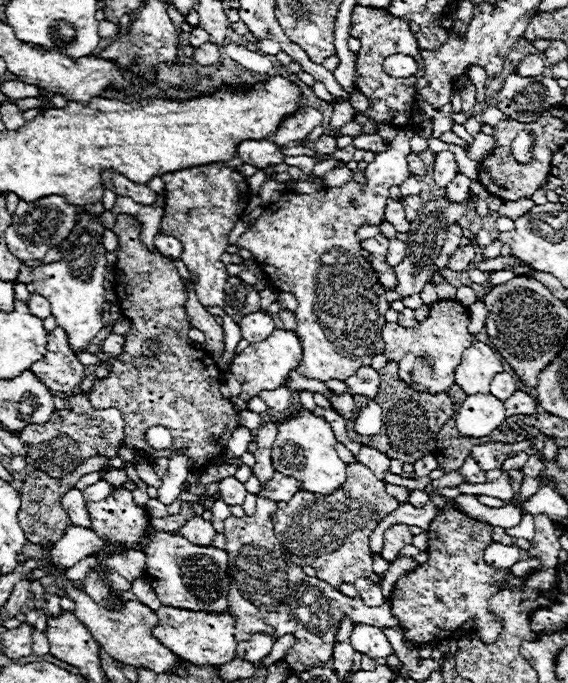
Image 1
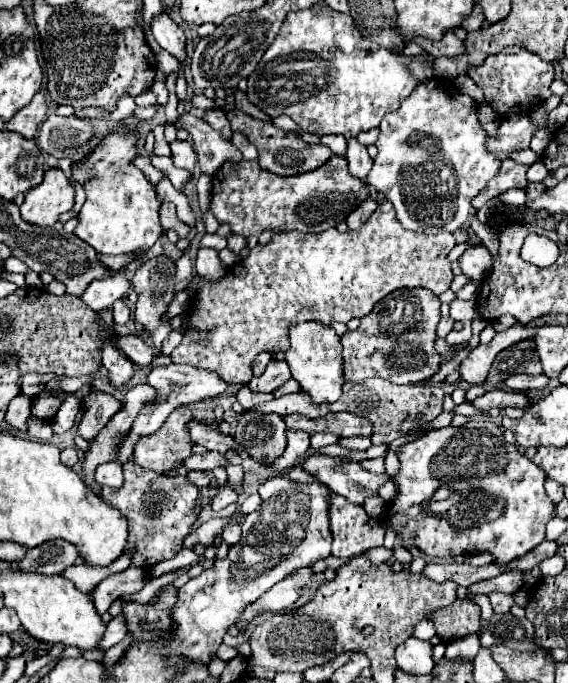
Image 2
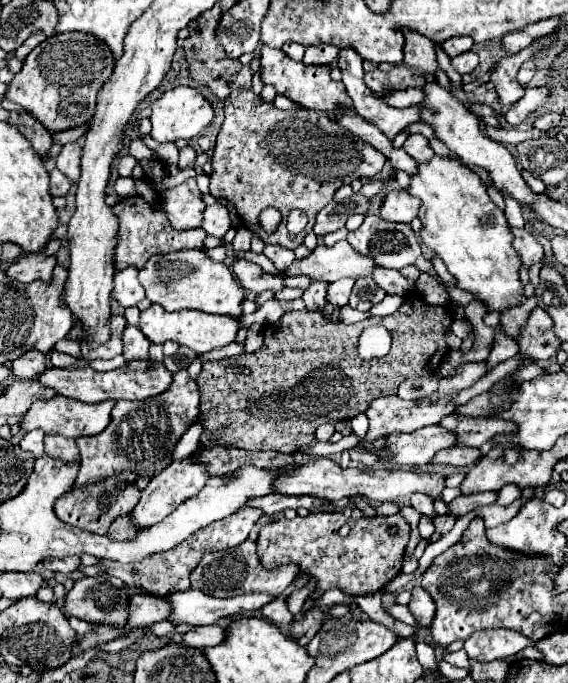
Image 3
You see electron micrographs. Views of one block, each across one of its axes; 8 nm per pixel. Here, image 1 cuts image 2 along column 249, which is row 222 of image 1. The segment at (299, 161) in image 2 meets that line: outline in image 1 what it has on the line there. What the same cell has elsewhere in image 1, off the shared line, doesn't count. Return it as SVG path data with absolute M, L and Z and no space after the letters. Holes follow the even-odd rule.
M126 214L116 216L116 224L112 230L120 242L120 246L116 250L116 254L118 254L116 268L124 272L124 276L120 276L120 282L116 286L116 296L118 296L118 304L120 304L122 314L132 324L132 330L126 334L124 352L120 354L112 372L106 378L94 382L88 398L90 398L92 406L118 408L120 410L120 414L124 418L124 444L126 444L126 448L144 450L156 460L160 456L168 458L172 454L172 448L186 446L188 456L194 462L192 470L206 468L208 458L220 456L224 452L226 442L230 440L232 432L238 428L238 412L220 394L222 372L218 370L214 360L208 356L208 352L194 348L188 340L188 330L192 326L186 318L186 310L184 310L186 292L184 292L184 282L178 276L176 266L172 262L168 262L166 258L162 258L160 252L146 250L146 246L140 242L140 222L134 216L126 216ZM152 426L164 426L170 430L170 434L174 438L172 448L156 450L150 444L146 444L144 436L146 436L146 430Z

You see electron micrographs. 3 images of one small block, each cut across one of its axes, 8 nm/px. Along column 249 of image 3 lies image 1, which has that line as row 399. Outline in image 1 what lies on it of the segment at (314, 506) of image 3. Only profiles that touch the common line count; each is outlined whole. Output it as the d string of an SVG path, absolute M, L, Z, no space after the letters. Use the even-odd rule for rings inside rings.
M500 372L494 376L492 384L490 384L490 394L494 394L496 398L500 398L502 402L506 398L510 398L510 394L514 394L514 390L518 390L516 380L510 372Z

